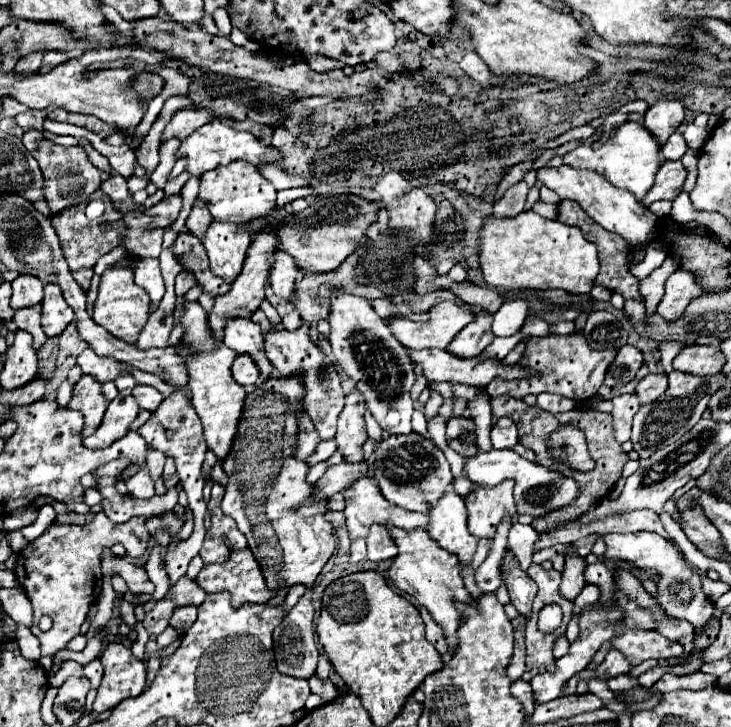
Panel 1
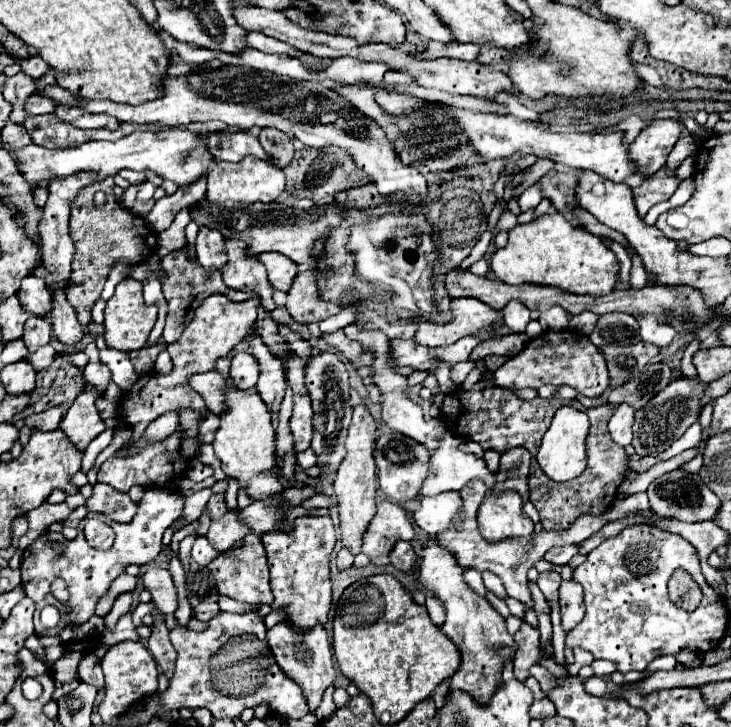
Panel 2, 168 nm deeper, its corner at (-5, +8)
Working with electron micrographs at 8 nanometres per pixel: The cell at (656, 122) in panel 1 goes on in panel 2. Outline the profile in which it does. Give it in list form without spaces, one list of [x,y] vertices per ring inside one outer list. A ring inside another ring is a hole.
[[[654,119],[638,133],[636,141],[630,145],[630,157],[638,163],[642,175],[650,177],[666,165],[666,157],[678,141],[680,131],[682,123],[676,119]]]

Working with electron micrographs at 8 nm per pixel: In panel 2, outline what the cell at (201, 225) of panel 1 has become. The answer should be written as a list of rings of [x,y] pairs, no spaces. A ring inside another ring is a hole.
[[[200,227],[196,237],[196,257],[206,269],[222,269],[226,263],[224,255],[224,237],[220,231],[210,227]]]

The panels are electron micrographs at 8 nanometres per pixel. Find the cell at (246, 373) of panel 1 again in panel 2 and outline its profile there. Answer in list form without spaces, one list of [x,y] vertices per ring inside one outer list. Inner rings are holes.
[[[250,353],[234,355],[232,367],[230,367],[230,377],[236,387],[240,387],[244,391],[252,389],[258,383],[258,373],[260,373],[260,365],[256,363],[256,359]]]

